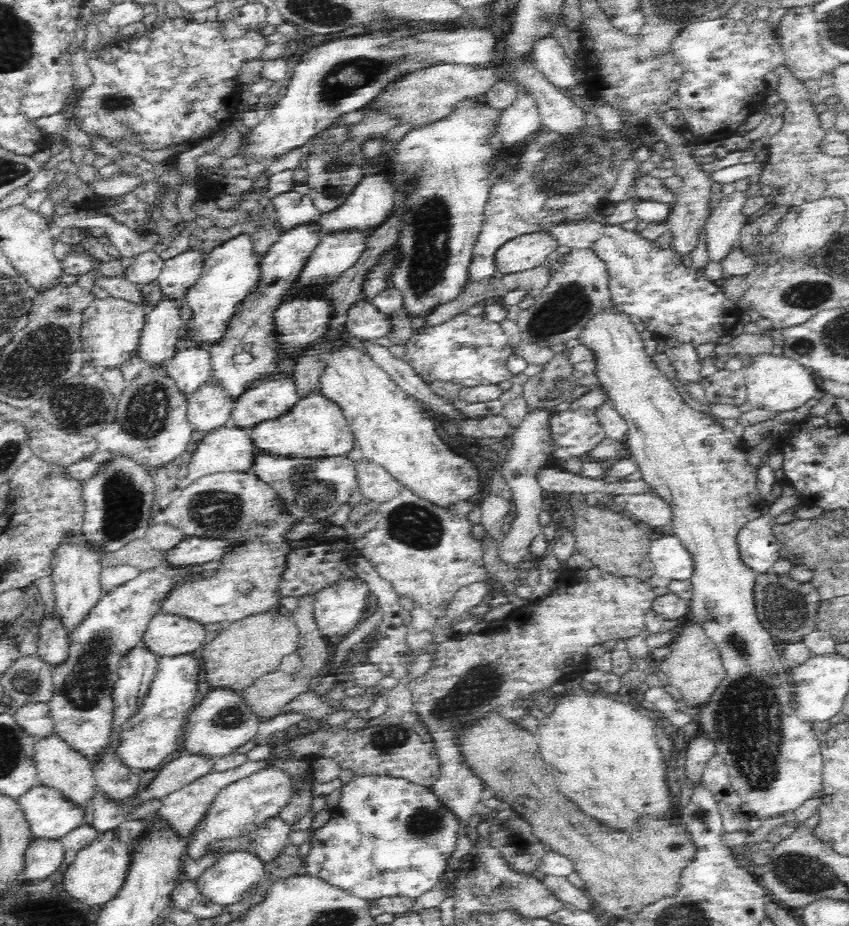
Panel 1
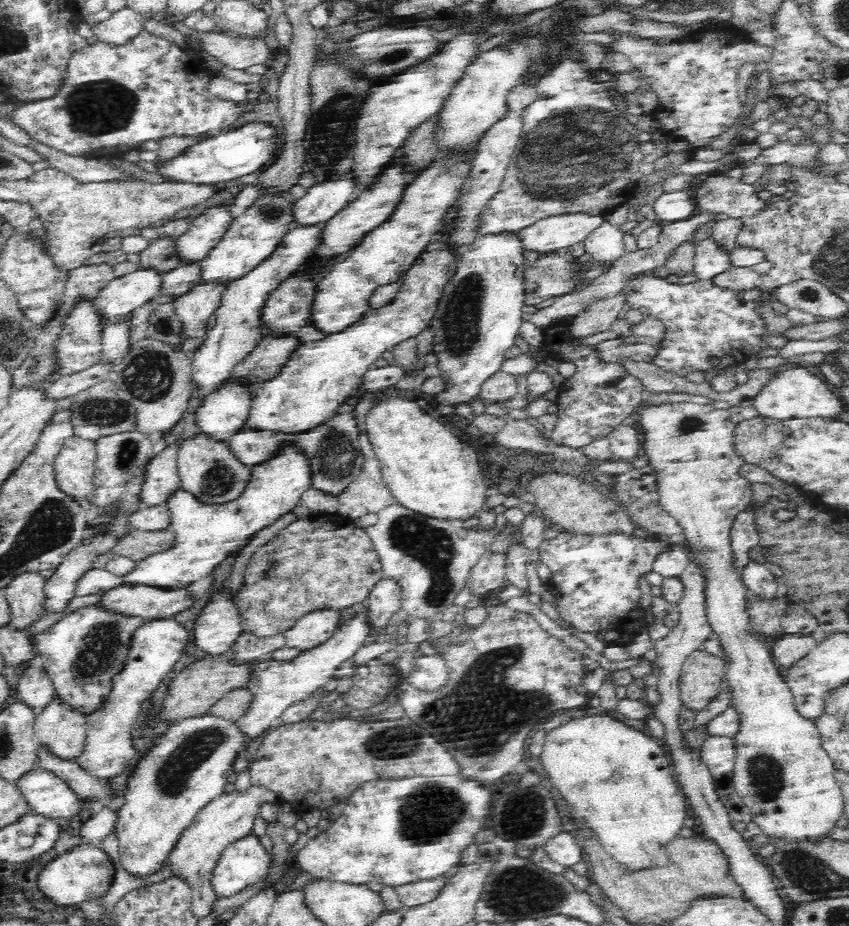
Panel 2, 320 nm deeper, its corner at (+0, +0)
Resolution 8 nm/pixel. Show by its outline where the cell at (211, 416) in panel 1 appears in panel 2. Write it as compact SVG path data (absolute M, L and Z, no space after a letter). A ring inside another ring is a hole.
M322 225L291 227L275 251L258 268L226 286L215 310L216 324L207 332L204 344L191 357L193 387L202 394L202 398L222 391L231 380L232 372L265 335L268 325L262 317L262 308L266 300L283 280L302 268L310 258L313 248L319 243Z

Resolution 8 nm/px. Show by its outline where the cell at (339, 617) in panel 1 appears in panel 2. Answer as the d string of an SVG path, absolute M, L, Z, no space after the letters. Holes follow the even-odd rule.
M321 608L305 614L285 633L285 646L307 651L324 644L341 626L340 618L342 612L332 608Z

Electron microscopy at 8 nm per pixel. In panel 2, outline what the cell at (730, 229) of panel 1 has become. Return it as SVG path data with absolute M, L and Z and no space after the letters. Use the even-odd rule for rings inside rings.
M706 235L697 242L693 271L698 279L714 278L731 265L731 251L728 251L714 241L712 235Z

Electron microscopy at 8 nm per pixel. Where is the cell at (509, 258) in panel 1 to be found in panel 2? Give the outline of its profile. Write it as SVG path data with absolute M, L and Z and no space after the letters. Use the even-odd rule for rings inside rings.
M589 214L548 216L515 235L524 251L550 254L582 242L604 221L604 216Z

